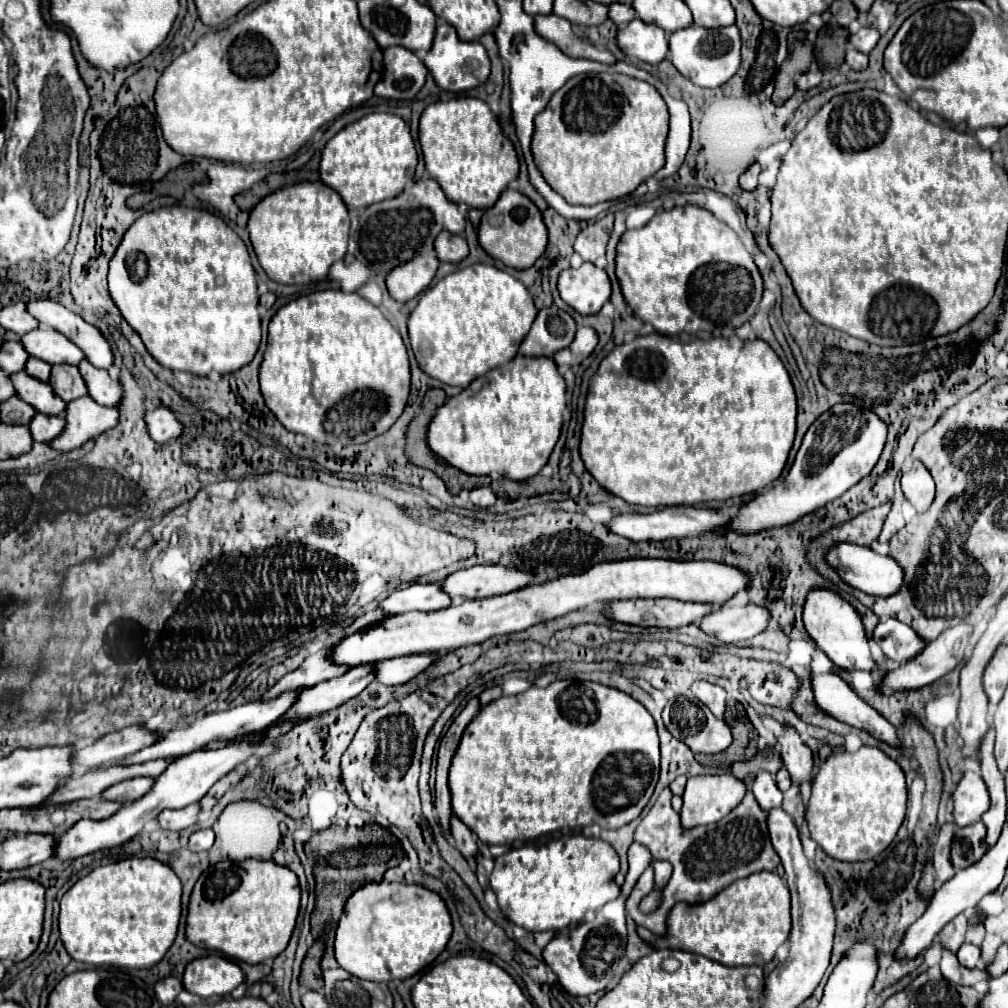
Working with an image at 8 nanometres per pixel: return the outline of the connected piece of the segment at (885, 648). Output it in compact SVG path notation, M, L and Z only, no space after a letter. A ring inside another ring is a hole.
M898 619L880 621L874 629L874 641L882 653L894 659L898 665L904 665L926 647L926 641L916 631L912 631L912 627L900 623Z

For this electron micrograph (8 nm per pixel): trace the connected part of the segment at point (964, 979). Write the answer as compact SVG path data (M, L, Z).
M950 951L942 953L942 961L940 961L940 969L942 975L956 985L976 985L980 981L988 981L990 973L986 969L966 969L958 963L958 957Z

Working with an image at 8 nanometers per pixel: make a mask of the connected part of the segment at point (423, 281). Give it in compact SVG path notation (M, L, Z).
M416 257L400 267L394 267L386 277L386 287L392 299L398 303L406 303L414 299L420 291L424 291L434 279L438 269L436 257Z

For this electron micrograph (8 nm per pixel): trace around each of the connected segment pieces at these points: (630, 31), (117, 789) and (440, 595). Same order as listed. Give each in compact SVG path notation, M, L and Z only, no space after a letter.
M632 19L624 29L618 29L616 45L624 55L636 57L650 65L660 63L668 53L664 31L660 31L660 27L652 27L650 23L642 23L640 19Z
M134 777L134 779L126 779L120 781L112 787L108 787L102 793L102 799L116 799L120 803L132 803L140 797L144 797L150 789L152 789L154 779L152 777Z
M414 583L404 589L394 589L384 601L378 603L378 609L384 615L400 615L408 611L438 611L440 607L448 607L452 601L444 591L440 591L440 583Z

